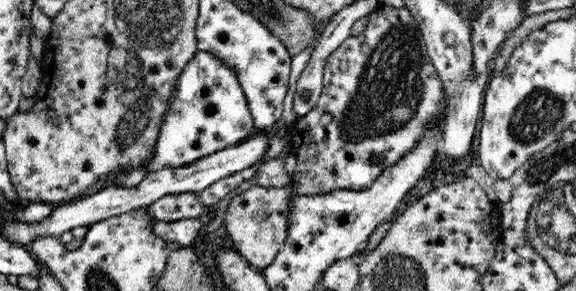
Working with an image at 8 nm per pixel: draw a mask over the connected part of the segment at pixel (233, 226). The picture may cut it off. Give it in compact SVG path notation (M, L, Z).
M291 186L284 188L252 187L239 191L238 196L230 200L224 214L223 224L230 234L233 245L247 260L252 268L261 272L276 259L280 248L288 238L288 212L295 191Z

